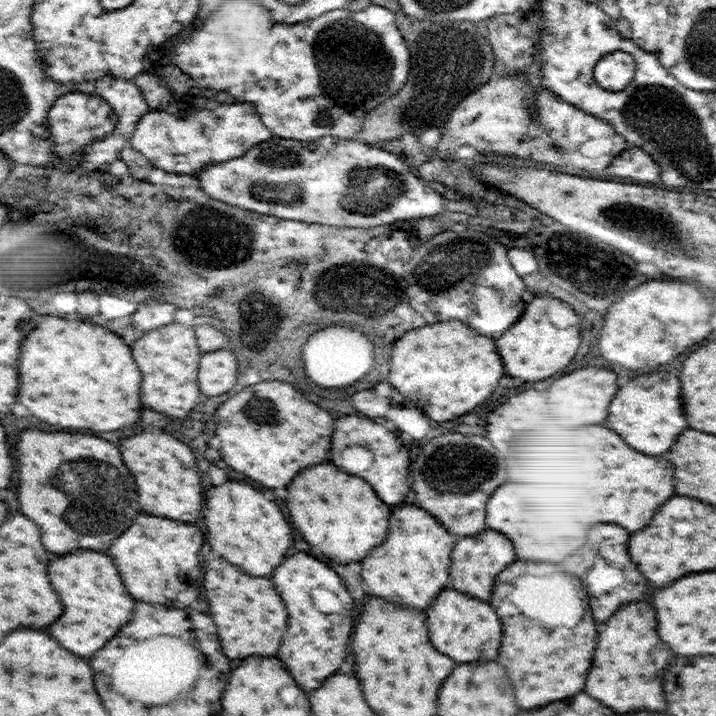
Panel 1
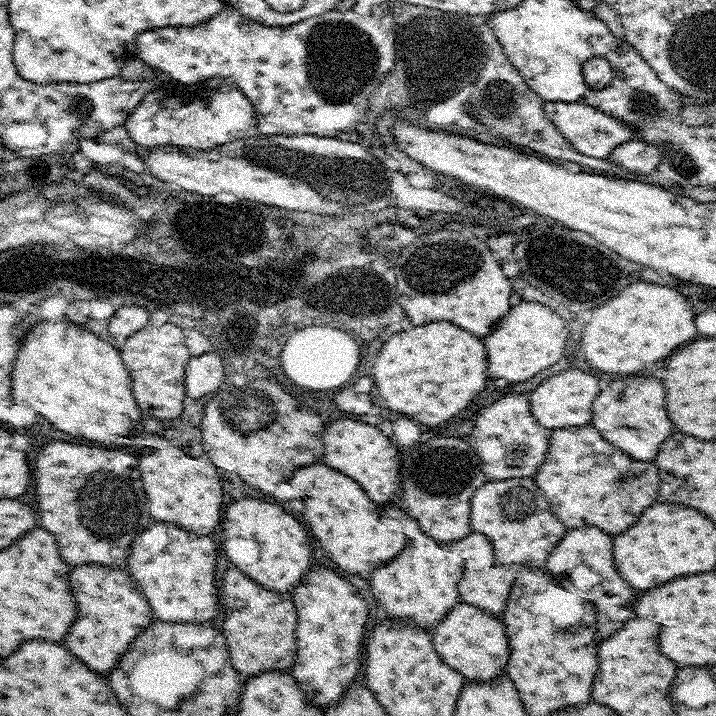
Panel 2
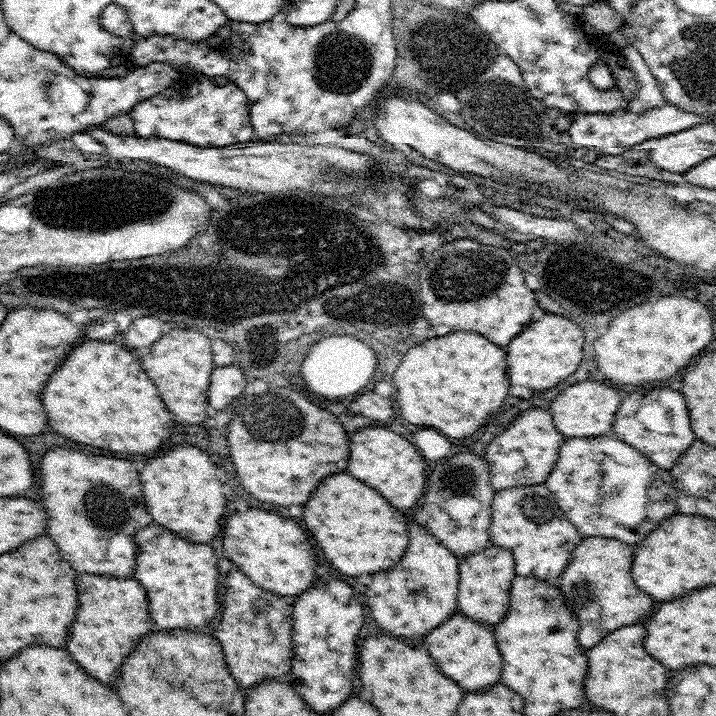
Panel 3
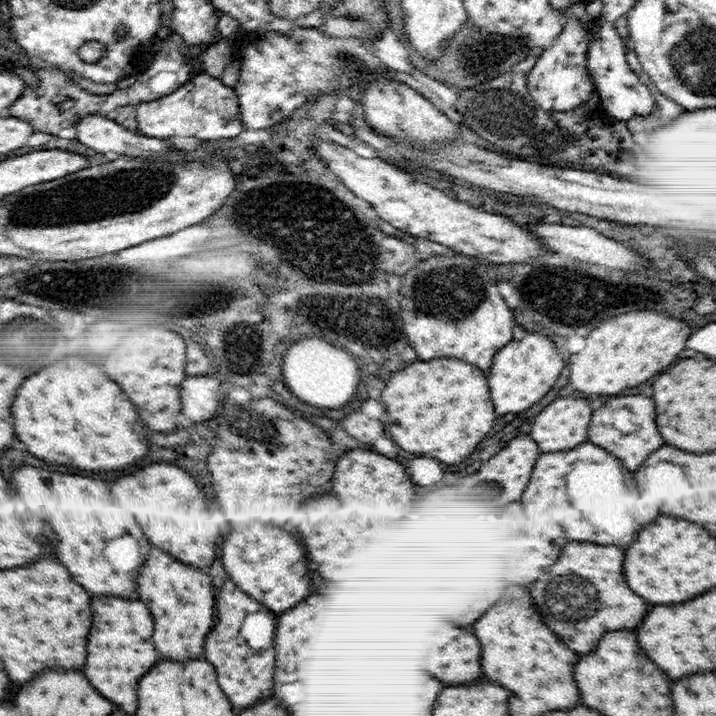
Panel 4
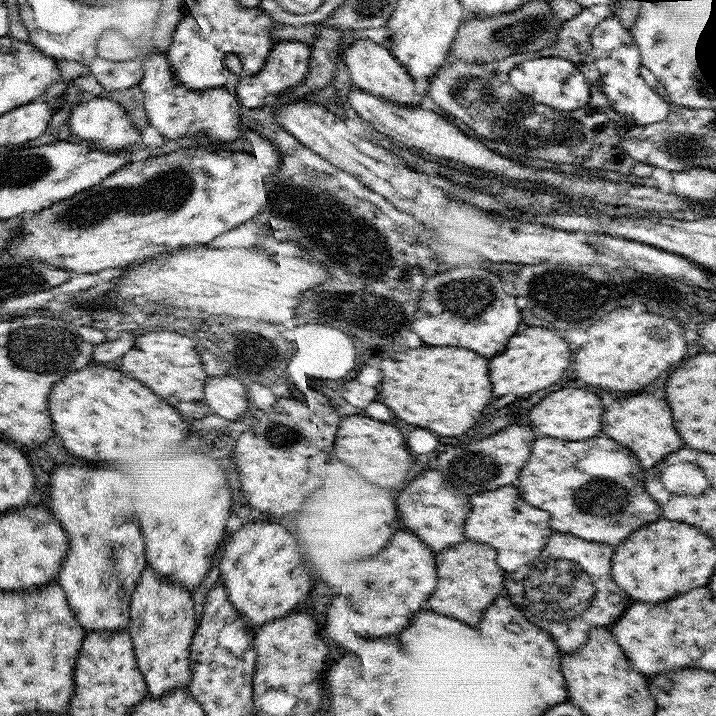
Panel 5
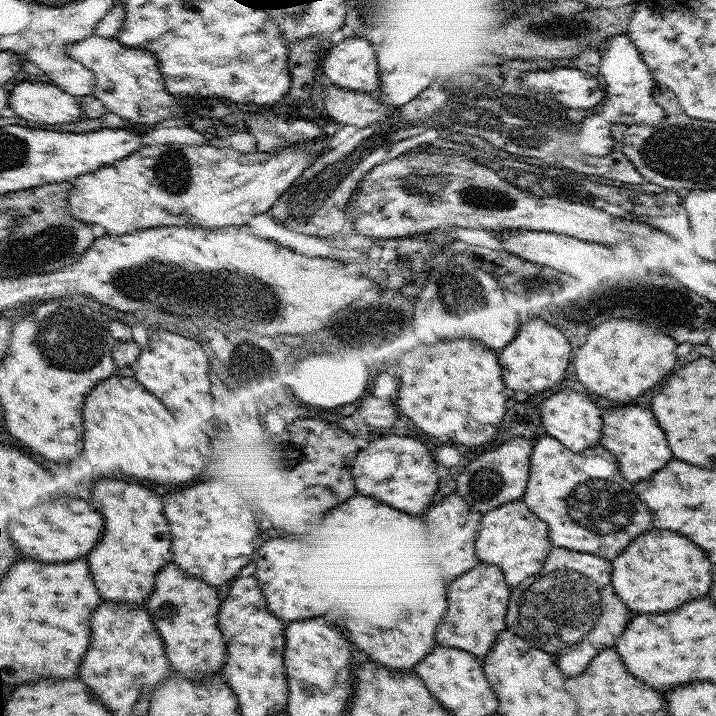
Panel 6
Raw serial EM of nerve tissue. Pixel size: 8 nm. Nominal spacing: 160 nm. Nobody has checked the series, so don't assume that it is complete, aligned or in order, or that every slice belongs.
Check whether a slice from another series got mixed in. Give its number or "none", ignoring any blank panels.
none

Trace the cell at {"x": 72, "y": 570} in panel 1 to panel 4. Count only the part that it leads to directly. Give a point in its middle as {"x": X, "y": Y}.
{"x": 121, "y": 647}

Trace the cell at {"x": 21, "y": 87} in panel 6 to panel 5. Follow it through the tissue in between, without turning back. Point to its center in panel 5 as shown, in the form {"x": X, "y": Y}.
{"x": 101, "y": 121}

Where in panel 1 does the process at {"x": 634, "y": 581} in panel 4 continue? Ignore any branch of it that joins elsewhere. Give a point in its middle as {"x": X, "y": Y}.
{"x": 685, "y": 537}

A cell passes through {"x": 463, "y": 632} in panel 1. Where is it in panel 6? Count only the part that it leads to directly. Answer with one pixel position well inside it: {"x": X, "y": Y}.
{"x": 457, "y": 679}

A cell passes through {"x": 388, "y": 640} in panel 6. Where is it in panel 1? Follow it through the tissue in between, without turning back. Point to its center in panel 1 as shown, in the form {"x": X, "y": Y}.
{"x": 412, "y": 569}

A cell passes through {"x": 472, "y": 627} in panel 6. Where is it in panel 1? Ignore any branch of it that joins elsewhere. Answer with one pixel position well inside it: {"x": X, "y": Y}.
{"x": 478, "y": 561}

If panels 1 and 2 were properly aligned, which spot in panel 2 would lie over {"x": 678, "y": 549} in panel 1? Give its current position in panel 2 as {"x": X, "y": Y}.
{"x": 665, "y": 545}

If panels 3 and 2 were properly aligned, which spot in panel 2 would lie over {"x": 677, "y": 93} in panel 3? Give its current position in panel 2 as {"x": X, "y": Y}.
{"x": 675, "y": 89}

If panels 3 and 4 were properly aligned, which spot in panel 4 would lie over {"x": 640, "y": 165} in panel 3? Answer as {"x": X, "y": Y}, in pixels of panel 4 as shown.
{"x": 623, "y": 162}

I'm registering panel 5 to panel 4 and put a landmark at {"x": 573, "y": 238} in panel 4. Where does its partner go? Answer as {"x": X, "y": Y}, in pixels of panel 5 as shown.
{"x": 576, "y": 231}

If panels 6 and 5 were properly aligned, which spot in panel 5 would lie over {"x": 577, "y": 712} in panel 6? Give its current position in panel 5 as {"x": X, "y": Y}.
{"x": 565, "y": 701}

